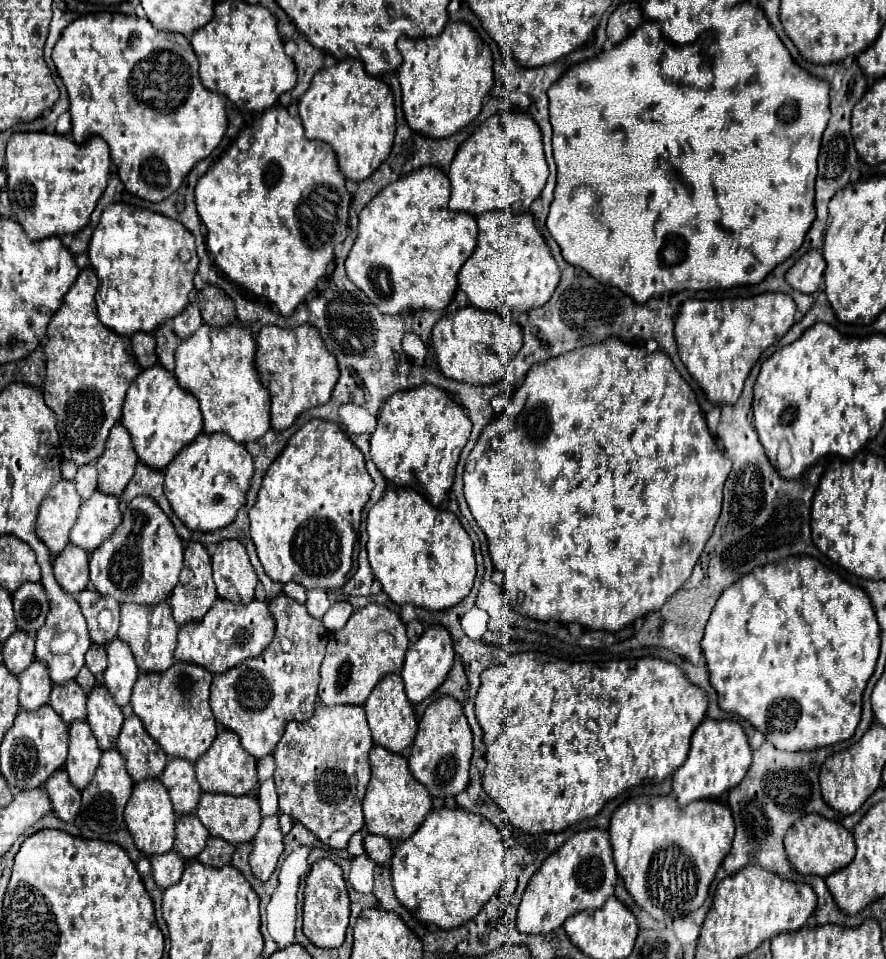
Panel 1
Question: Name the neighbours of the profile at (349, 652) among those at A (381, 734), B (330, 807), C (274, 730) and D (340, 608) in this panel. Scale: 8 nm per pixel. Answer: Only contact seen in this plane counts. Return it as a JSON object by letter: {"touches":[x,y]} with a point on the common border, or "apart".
{"A":{"touches":[378,683]},"B":{"touches":[340,705]},"C":{"touches":[319,668]},"D":{"touches":[345,623]}}

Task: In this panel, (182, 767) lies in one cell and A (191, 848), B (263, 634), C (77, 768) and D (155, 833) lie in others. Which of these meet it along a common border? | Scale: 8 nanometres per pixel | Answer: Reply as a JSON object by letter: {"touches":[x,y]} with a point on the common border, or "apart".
{"A":{"touches":[185,815]},"B":"apart","C":"apart","D":{"touches":[168,796]}}

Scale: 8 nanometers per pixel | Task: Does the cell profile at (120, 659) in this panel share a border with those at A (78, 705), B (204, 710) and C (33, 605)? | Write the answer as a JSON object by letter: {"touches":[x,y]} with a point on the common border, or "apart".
{"A":"apart","B":{"touches":[132,688]},"C":"apart"}

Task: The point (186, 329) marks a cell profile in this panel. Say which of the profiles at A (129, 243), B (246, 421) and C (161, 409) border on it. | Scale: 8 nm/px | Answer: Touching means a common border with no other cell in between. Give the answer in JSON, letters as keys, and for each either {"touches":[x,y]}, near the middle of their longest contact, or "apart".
{"A":{"touches":[180,313]},"B":{"touches":[192,333]},"C":"apart"}

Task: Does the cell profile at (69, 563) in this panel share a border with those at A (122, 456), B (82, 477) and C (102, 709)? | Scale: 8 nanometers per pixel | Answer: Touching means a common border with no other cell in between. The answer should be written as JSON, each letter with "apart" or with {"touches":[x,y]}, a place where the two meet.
{"A":"apart","B":"apart","C":"apart"}

